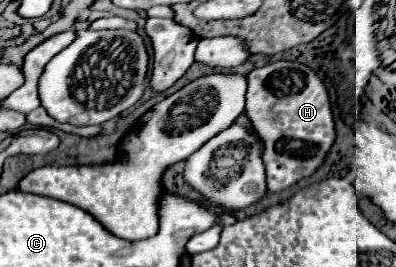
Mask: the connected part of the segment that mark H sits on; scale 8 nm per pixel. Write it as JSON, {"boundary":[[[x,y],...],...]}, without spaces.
{"boundary":[[[276,61],[270,65],[264,65],[260,69],[254,69],[248,73],[248,93],[246,93],[246,115],[258,133],[258,137],[264,143],[264,169],[266,169],[266,183],[270,191],[282,191],[302,177],[312,175],[324,155],[328,153],[330,145],[334,143],[334,121],[332,121],[332,109],[328,101],[328,91],[324,83],[318,79],[318,75],[296,61]]]}

